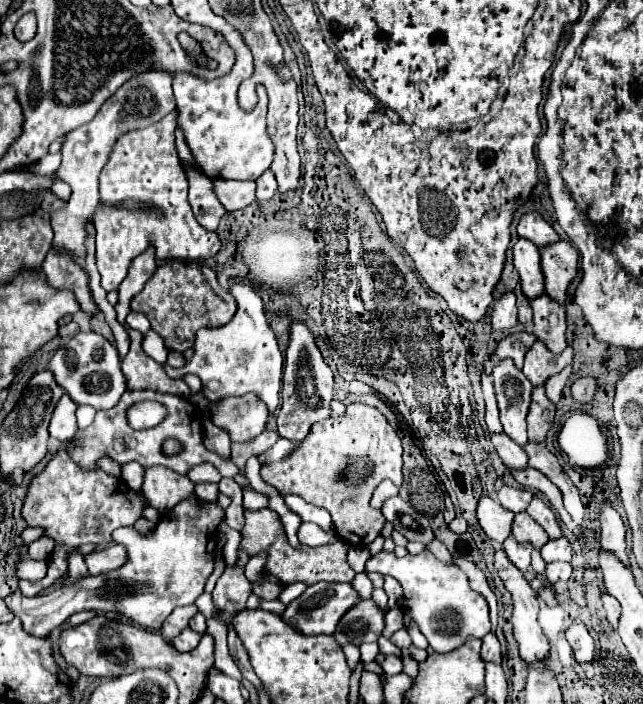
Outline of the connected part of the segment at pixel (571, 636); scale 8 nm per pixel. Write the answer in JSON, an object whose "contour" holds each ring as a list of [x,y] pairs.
{"contour":[[[575,621],[567,631],[565,631],[567,641],[571,643],[573,651],[575,651],[575,659],[579,663],[591,663],[595,659],[595,641],[589,635],[587,627],[579,621]]]}

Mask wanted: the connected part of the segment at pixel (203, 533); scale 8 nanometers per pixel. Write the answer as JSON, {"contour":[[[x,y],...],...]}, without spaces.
{"contour":[[[191,495],[189,499],[177,503],[171,513],[163,515],[165,517],[161,517],[151,537],[139,535],[133,527],[113,531],[113,541],[125,545],[129,551],[129,561],[121,569],[95,577],[83,577],[79,583],[61,587],[47,595],[25,597],[21,591],[15,591],[5,597],[7,607],[21,619],[23,629],[35,637],[47,637],[55,627],[63,625],[69,615],[83,609],[93,609],[97,613],[125,613],[137,625],[159,631],[175,607],[195,603],[195,599],[203,593],[215,561],[209,539],[217,535],[217,527],[225,517],[225,511],[217,503],[207,503],[197,495]]]}

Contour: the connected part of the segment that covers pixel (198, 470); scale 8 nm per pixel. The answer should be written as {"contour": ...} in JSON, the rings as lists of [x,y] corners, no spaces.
{"contour":[[[201,463],[197,467],[193,467],[187,477],[193,481],[193,483],[199,483],[199,481],[211,481],[211,483],[219,483],[221,481],[221,473],[217,471],[215,465],[211,463]]]}

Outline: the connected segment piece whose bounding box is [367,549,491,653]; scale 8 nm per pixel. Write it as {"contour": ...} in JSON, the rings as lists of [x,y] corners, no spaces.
{"contour":[[[427,549],[419,555],[407,555],[403,559],[395,557],[395,553],[379,551],[377,555],[369,557],[367,571],[391,575],[401,583],[405,607],[411,611],[411,617],[417,621],[421,633],[437,653],[453,651],[455,647],[461,647],[465,639],[481,639],[491,631],[489,607],[485,597],[469,587],[467,575],[457,565],[435,559],[435,555]]]}

